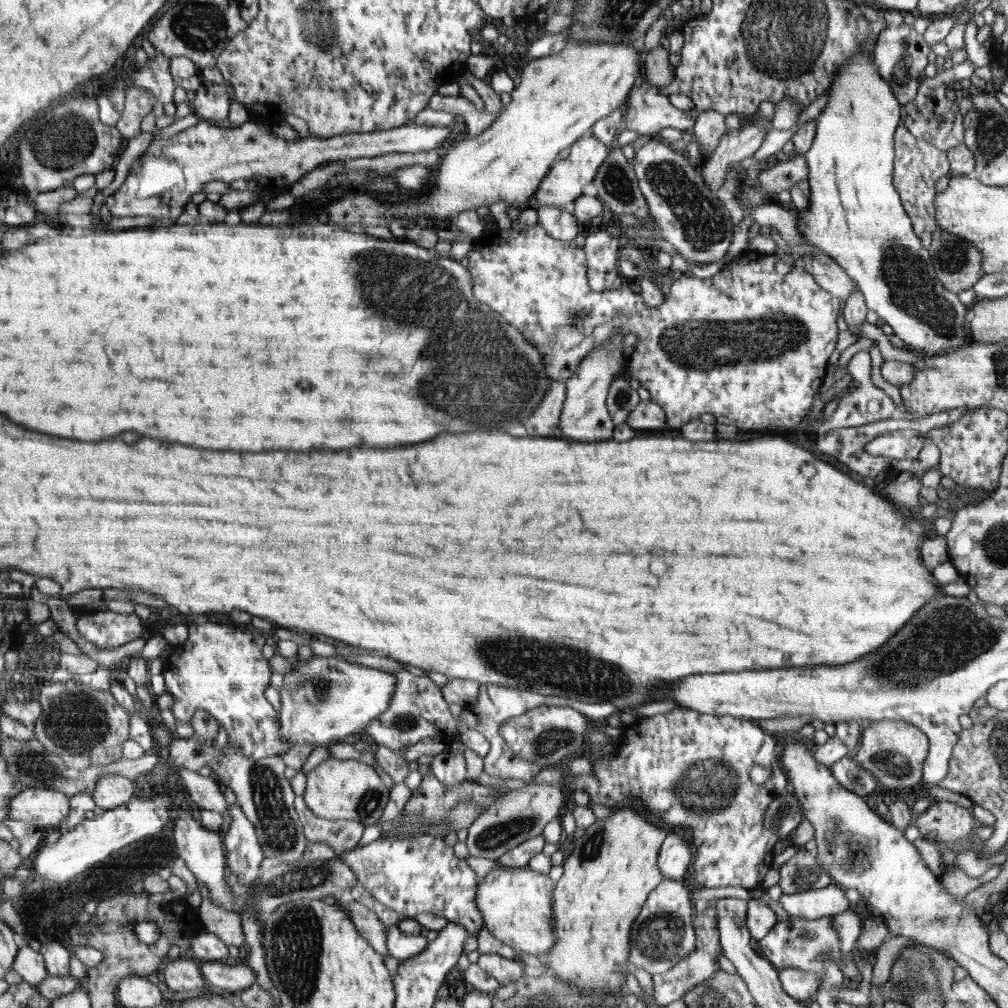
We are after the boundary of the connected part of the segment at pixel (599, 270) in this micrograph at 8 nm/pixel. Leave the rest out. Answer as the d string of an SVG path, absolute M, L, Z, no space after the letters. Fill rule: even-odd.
M592 229L586 232L583 249L587 253L588 280L595 292L614 290L625 281L618 270L623 245L623 240L610 236L607 231Z

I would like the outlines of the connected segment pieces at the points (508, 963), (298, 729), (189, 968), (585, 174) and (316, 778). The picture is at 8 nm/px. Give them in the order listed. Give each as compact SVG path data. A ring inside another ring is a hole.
M494 953L481 954L477 963L499 983L499 987L514 983L523 976L523 963L518 959L507 959Z
M313 655L313 657L308 660L294 660L293 666L292 671L284 674L284 681L282 681L282 687L280 687L279 692L280 704L282 704L279 714L280 734L282 734L282 738L290 744L290 747L294 747L296 744L298 744L298 746L308 746L308 744L310 744L310 746L320 748L320 746L326 747L328 745L352 739L356 734L362 733L364 729L369 726L372 720L379 718L379 716L387 710L388 706L391 706L392 695L396 692L396 678L394 678L390 672L364 667L358 663L352 662L351 660L346 660L341 655L338 655L337 657Z
M188 957L170 959L164 968L164 980L170 991L188 992L204 986L203 973Z
M584 136L580 140L576 140L576 144L570 148L570 156L566 161L558 160L552 164L552 168L544 180L536 190L537 206L558 206L566 210L573 210L574 200L584 195L584 186L590 184L598 172L598 168L604 160L609 156L611 148L603 144L603 141L590 136Z
M328 758L316 765L305 777L302 796L306 806L320 818L331 821L358 820L364 826L372 826L388 802L388 790L373 766L358 760Z

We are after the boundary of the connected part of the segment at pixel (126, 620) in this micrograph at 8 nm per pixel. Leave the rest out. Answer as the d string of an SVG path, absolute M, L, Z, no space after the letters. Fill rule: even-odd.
M90 607L78 615L77 629L86 641L102 650L112 650L122 646L142 633L142 624L136 613L116 613L112 611L91 611Z

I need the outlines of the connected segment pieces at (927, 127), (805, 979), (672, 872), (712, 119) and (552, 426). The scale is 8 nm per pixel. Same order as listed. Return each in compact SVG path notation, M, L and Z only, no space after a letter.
M966 60L949 69L941 69L934 78L924 78L914 99L901 108L901 124L916 138L930 142L936 149L948 151L964 143L963 115L955 101L950 101L946 91L952 82L970 79L974 72L972 62Z
M782 969L779 972L779 982L784 993L796 1001L804 1001L815 996L821 978L823 976L797 969Z
M680 830L668 833L659 852L659 868L664 879L682 880L692 860L692 852L686 840L687 835Z
M714 110L700 112L691 133L699 144L703 159L720 149L720 140L724 132L726 132L726 126L724 126L724 116L720 112L714 112Z
M552 381L540 406L522 423L530 437L558 437L558 421L567 398L565 381Z

